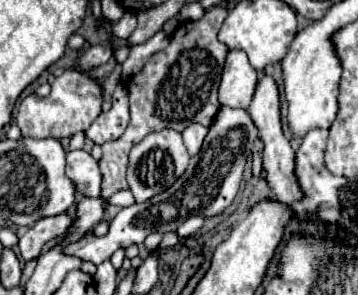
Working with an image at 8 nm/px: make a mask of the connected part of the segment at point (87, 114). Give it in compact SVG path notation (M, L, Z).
M67 69L55 78L47 97L37 97L35 93L31 93L21 101L17 113L17 125L21 127L23 137L61 139L65 135L75 135L79 131L85 131L101 113L101 103L103 103L103 87L99 85L99 81L89 73Z

